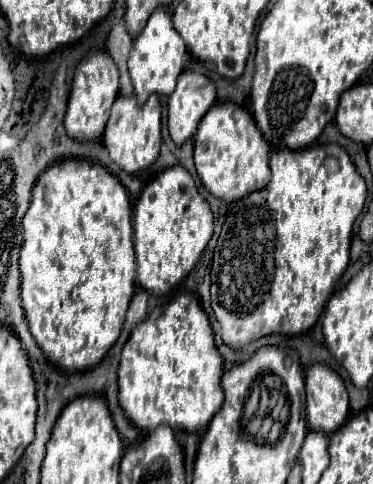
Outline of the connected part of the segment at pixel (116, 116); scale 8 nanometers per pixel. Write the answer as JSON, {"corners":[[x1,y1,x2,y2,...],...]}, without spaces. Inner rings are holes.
{"corners":[[119,96,111,108,111,118,105,128,103,144,109,150,111,160,125,172,137,174,147,170,159,156,161,146,161,106,159,98,151,96,143,108,139,108,133,96]]}

